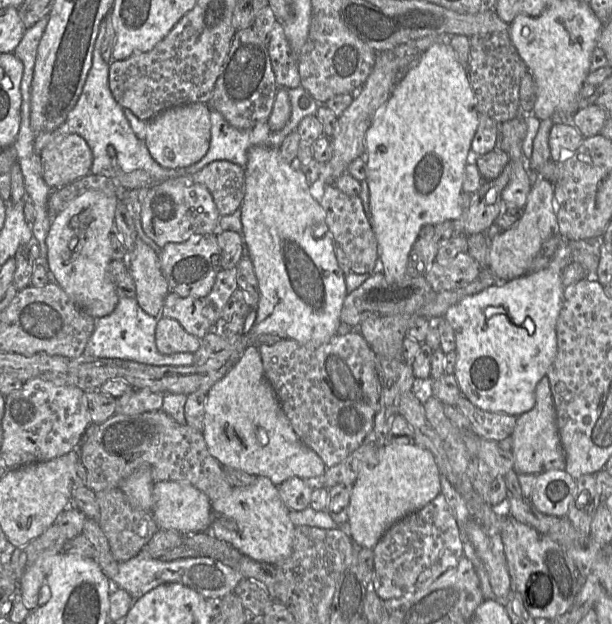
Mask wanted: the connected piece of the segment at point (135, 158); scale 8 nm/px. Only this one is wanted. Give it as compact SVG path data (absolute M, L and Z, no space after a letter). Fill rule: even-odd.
M100 41L94 45L92 65L76 105L59 128L54 131L37 133L35 151L40 153L52 141L73 133L84 138L91 148L93 160L90 173L92 174L113 177L115 175L114 169L121 169L127 173L141 169L151 177L153 183L184 176L184 171L181 170L188 169L188 167L162 167L150 155L145 140L139 139L132 130L129 121L124 115L124 109L118 104L110 91L108 80L109 63L103 60L99 46ZM109 145L113 145L116 150L116 157L114 158L108 154L107 147Z

